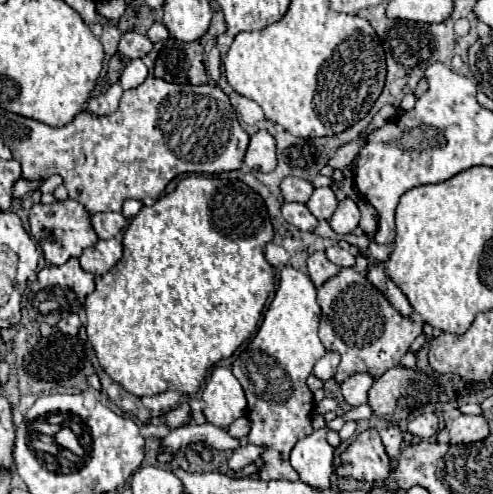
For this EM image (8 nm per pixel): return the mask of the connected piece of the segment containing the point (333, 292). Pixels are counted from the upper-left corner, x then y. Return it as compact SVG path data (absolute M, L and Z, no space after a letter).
M342 268L334 278L318 288L318 304L322 308L320 340L326 350L336 352L342 358L334 376L338 384L358 372L380 378L386 370L398 366L424 326L424 322L412 322L402 316L394 306L390 306L384 294L354 268Z

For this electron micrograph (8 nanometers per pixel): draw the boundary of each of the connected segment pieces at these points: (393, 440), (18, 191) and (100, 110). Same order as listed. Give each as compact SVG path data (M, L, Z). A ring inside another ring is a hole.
M388 426L384 430L380 430L380 438L386 446L388 456L392 458L392 464L396 464L396 458L400 454L400 446L402 446L402 432L398 426Z
M18 180L16 184L14 184L14 194L12 194L12 198L16 200L16 198L22 198L24 194L28 194L28 192L32 192L32 190L38 190L40 188L40 182L30 182L30 180Z
M112 84L104 94L100 94L98 98L90 98L88 100L88 112L96 114L96 116L106 116L112 114L118 108L118 102L122 98L122 86L120 84Z

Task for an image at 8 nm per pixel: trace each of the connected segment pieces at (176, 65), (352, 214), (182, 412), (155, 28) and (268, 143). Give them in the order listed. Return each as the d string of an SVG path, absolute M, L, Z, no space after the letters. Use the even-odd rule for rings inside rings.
M168 38L156 58L154 76L174 84L206 84L208 78L202 62L204 44L204 38L194 42Z
M352 198L342 200L338 204L338 210L334 212L334 216L330 218L332 230L340 236L354 232L358 228L358 222L360 222L360 210Z
M180 404L178 408L160 416L160 424L166 424L170 430L174 430L178 426L184 426L188 422L190 422L190 406L188 404Z
M160 22L152 24L152 26L150 26L150 30L148 30L148 38L150 38L152 42L166 40L166 38L168 38L168 30L166 30L166 26L164 26L164 24L160 24Z
M258 130L250 136L244 164L258 172L272 172L276 168L276 142L266 130Z

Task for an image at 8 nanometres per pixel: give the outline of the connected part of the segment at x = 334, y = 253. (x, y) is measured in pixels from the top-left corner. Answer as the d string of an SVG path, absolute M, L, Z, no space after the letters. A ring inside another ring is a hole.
M338 244L330 246L330 248L326 250L326 256L328 256L330 262L334 262L334 264L338 264L338 266L354 266L354 262L356 262L354 256L352 256L348 250L340 248Z

